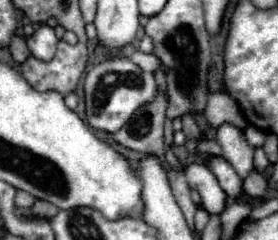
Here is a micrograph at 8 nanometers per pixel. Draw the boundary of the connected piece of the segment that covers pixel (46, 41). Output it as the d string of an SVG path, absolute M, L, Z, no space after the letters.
M42 25L36 29L36 33L32 37L26 39L30 53L40 59L40 61L50 61L56 55L56 45L58 45L58 37L54 35L54 29L48 25Z

